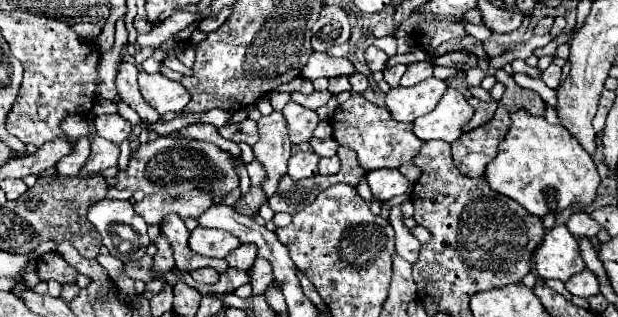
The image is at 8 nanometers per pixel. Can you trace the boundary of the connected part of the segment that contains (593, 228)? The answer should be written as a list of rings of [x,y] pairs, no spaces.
[[[575,211],[571,217],[569,217],[569,221],[567,221],[567,227],[569,227],[569,231],[573,233],[573,237],[593,237],[593,235],[597,235],[599,233],[599,229],[601,229],[601,225],[595,221],[595,219],[591,219],[591,215],[587,213],[587,211]]]

